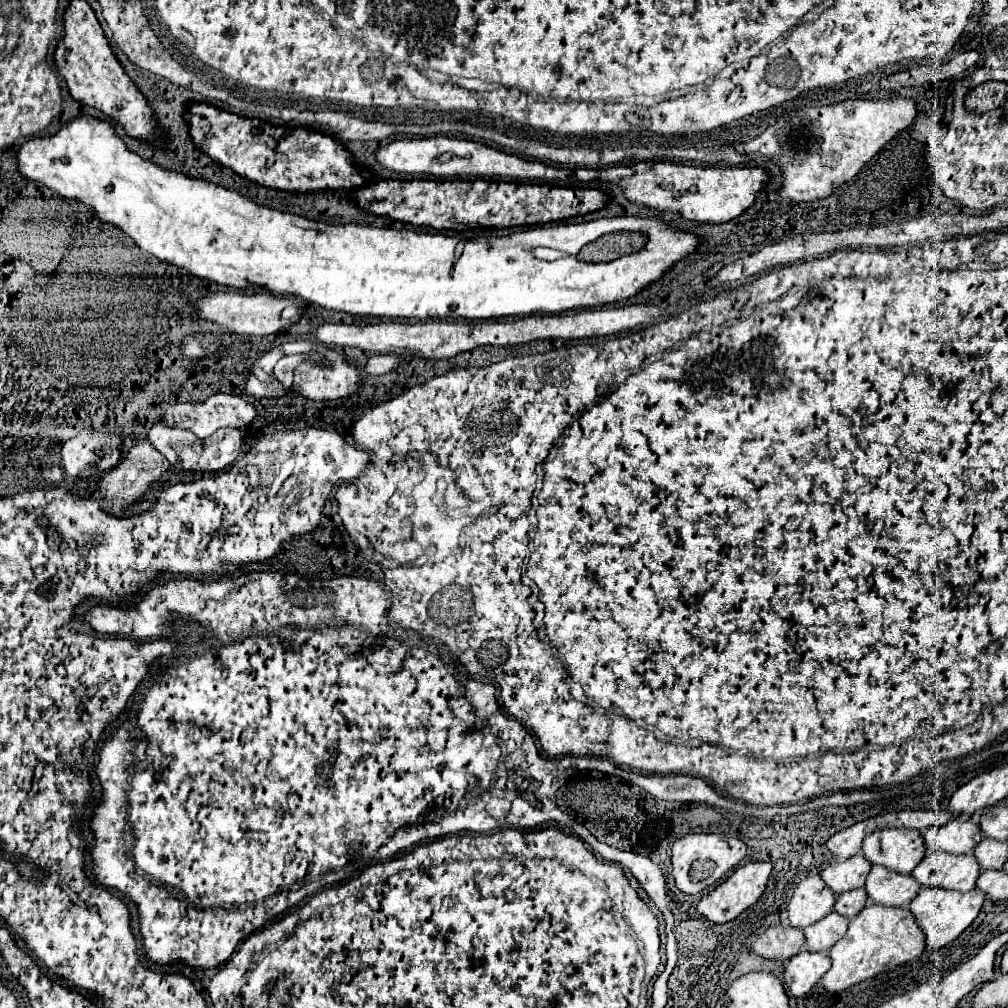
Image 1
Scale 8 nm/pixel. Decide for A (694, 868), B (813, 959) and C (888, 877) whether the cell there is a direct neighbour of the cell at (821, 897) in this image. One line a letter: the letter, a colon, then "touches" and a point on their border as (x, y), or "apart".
A: apart
B: apart
C: apart

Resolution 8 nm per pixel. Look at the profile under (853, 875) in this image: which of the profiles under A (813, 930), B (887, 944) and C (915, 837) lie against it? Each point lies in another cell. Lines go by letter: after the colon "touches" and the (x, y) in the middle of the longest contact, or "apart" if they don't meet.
A: apart
B: apart
C: touches (866, 858)

